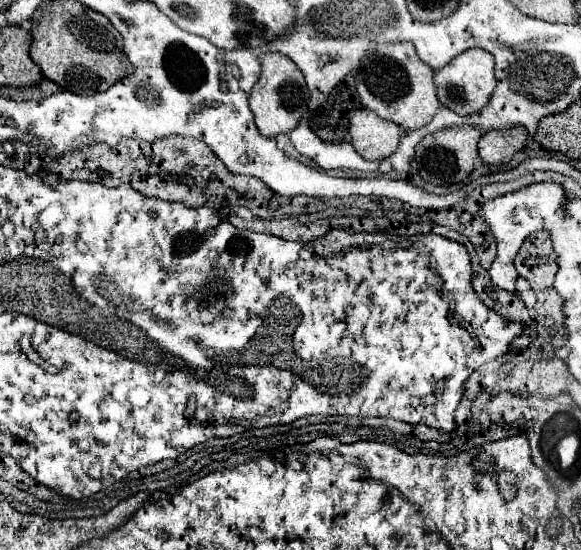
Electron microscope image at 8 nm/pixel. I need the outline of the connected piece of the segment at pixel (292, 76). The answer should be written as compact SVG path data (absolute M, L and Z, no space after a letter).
M279 52L263 54L259 60L261 60L263 70L261 70L257 84L251 90L249 106L251 106L251 112L255 114L255 124L259 132L267 138L275 138L277 134L291 132L299 124L303 112L307 110L309 90L305 86L305 78L301 70L285 54L279 54Z

